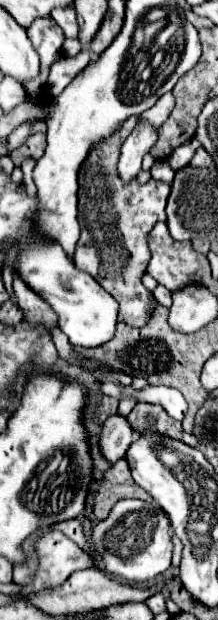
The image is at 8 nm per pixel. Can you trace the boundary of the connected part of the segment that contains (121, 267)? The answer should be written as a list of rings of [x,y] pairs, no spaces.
[[[136,116],[128,118],[120,130],[116,130],[104,142],[96,144],[78,172],[78,220],[82,234],[74,252],[76,268],[88,272],[108,294],[116,298],[120,304],[118,320],[132,328],[146,326],[152,316],[152,294],[142,284],[142,276],[150,258],[148,232],[158,220],[166,220],[164,208],[170,194],[170,184],[166,182],[151,178],[145,184],[139,184],[137,179],[124,184],[118,178],[116,164],[120,158],[120,146],[134,130],[136,122]]]

